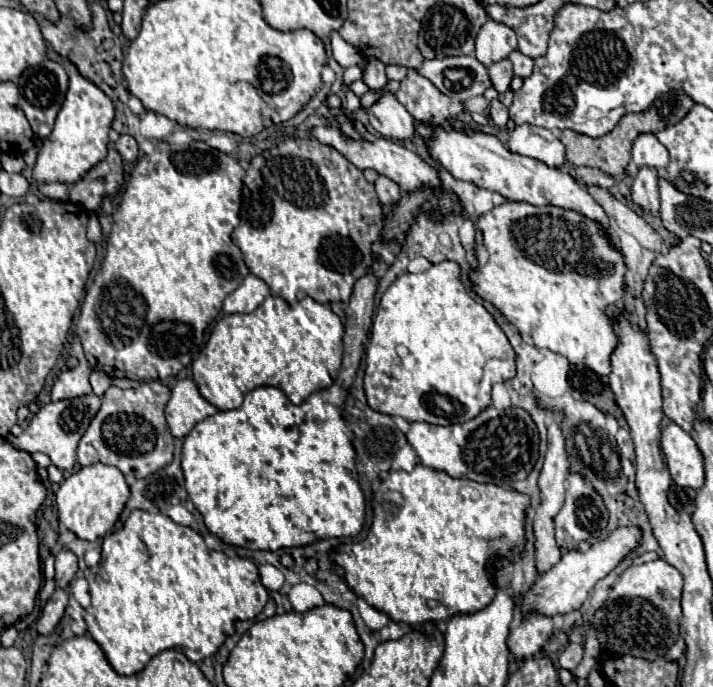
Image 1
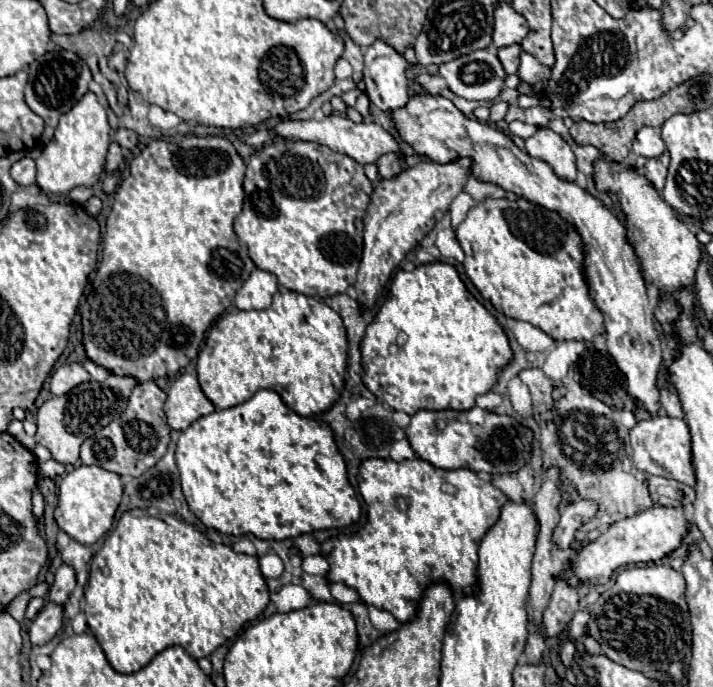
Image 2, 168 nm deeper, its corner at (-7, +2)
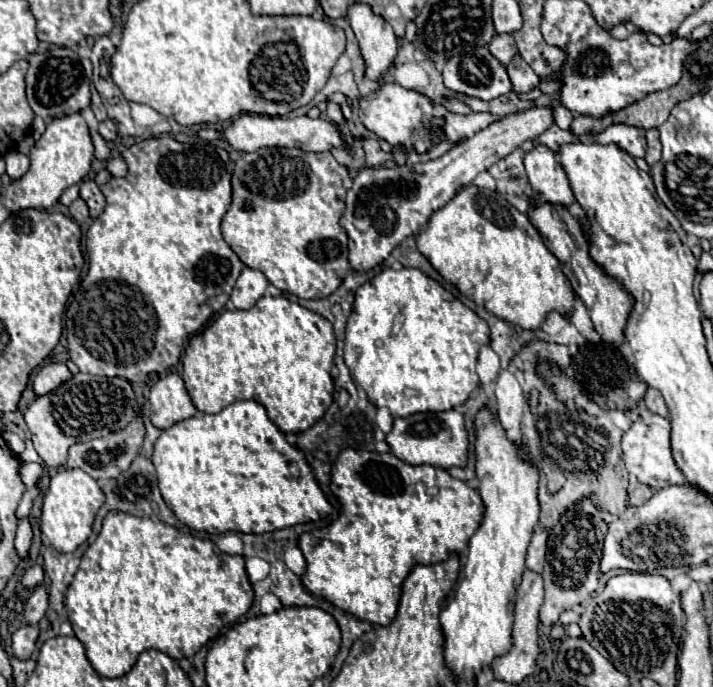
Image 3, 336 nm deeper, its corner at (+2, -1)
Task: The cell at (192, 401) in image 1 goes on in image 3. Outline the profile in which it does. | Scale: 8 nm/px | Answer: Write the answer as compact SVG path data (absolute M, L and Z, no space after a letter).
M169 374L151 386L149 410L153 426L161 430L197 414L197 408L193 406L179 374Z

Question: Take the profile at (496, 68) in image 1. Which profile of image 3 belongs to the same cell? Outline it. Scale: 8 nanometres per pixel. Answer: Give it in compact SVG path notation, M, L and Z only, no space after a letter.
M495 34L495 38L491 38L491 42L489 42L489 50L503 64L511 62L511 58L517 54L517 46L515 46L515 40L511 34Z

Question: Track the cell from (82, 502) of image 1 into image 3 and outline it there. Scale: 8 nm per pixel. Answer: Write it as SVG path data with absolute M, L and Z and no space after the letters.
M63 468L51 478L51 486L43 498L41 532L47 536L51 546L59 552L75 552L89 536L93 528L93 518L101 504L105 502L99 484L79 468Z

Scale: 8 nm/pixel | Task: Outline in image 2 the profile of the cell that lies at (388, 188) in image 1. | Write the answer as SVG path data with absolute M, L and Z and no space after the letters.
M382 155L376 161L376 165L378 165L378 173L380 173L382 179L392 179L392 177L402 173L402 167L400 167L396 155Z

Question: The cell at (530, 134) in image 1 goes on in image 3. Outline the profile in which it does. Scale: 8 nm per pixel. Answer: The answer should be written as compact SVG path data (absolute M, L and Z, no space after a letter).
M533 148L525 154L525 170L533 192L537 192L539 202L559 204L569 208L573 204L573 192L567 174L561 164L557 164L555 152Z

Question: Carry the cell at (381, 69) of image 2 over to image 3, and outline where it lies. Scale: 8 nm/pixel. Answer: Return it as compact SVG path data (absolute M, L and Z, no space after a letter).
M363 2L351 4L347 18L365 58L367 78L379 82L379 78L387 72L389 64L397 56L397 36L391 24Z

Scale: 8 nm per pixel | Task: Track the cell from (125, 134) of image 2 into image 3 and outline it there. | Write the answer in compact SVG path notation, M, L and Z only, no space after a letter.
M103 120L99 122L99 134L109 142L109 140L115 140L117 136L117 126L111 122L111 120Z

